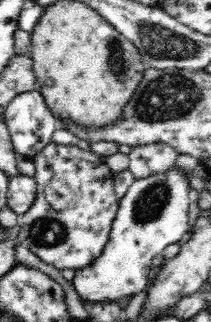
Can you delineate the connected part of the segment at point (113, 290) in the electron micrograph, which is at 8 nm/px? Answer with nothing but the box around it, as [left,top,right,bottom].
[72,164,191,303]

